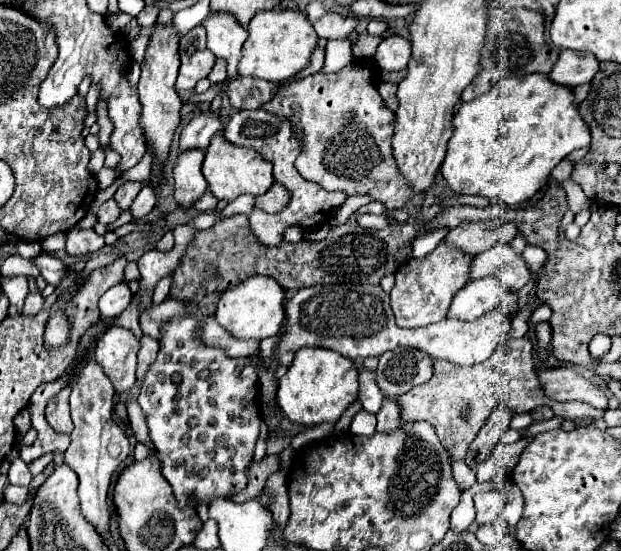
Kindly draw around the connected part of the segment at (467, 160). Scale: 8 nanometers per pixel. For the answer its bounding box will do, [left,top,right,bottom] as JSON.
[441,50,599,204]

